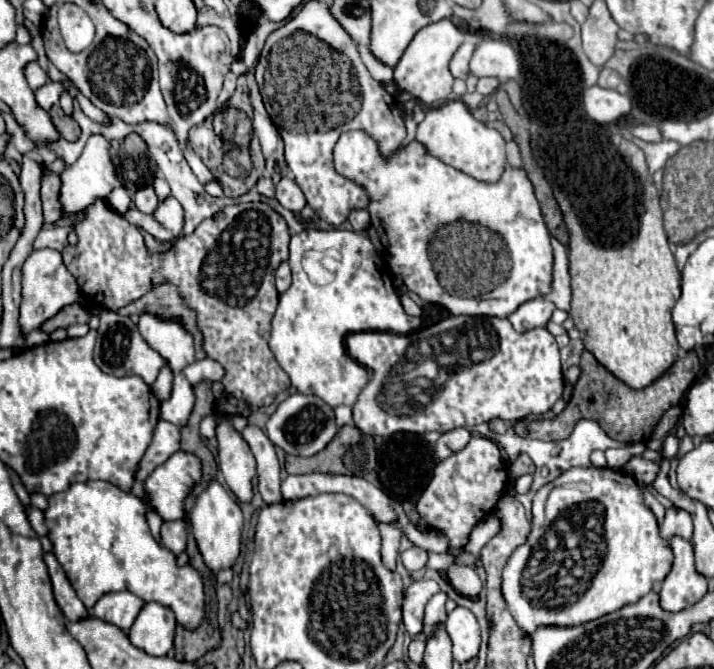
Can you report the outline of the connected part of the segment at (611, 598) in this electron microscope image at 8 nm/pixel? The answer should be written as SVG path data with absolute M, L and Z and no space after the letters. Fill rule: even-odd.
M569 468L557 480L545 484L533 498L533 530L529 542L519 546L509 558L503 570L503 596L509 606L509 612L517 620L517 624L531 634L537 626L579 626L591 620L597 620L609 612L623 608L625 604L635 604L641 596L653 590L657 582L663 582L671 570L673 552L659 536L659 526L653 512L643 502L643 490L633 480L633 476L611 470L611 468ZM571 482L591 482L591 522L587 520L583 526L585 536L577 528L579 552L571 552L565 546L551 546L545 542L545 500L553 486L563 486Z

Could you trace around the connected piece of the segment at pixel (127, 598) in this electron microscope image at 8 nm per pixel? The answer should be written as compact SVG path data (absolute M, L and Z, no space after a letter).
M109 592L105 596L101 596L101 600L97 600L97 604L93 606L93 614L99 620L105 620L117 628L121 628L123 632L129 632L133 620L137 618L139 610L143 608L143 600L137 598L131 592Z

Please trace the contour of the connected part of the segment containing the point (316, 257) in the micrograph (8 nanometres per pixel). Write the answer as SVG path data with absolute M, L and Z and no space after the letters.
M305 228L291 237L287 262L293 272L293 284L289 290L279 294L279 306L271 320L269 348L277 358L277 362L281 364L281 368L289 374L291 384L297 388L297 392L319 396L331 408L339 404L353 406L359 392L369 382L369 372L365 370L365 366L357 364L357 360L349 356L345 348L345 336L349 336L349 332L409 334L421 326L421 318L403 312L393 282L381 270L375 246L371 244L369 238L365 238L359 232L347 232L337 228L331 230Z

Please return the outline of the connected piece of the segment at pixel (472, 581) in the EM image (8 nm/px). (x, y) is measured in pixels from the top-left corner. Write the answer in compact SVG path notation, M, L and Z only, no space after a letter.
M455 562L449 570L447 570L447 578L451 582L451 586L467 596L467 598L475 598L479 592L481 592L481 580L477 576L477 572L473 568L467 568L459 562Z

